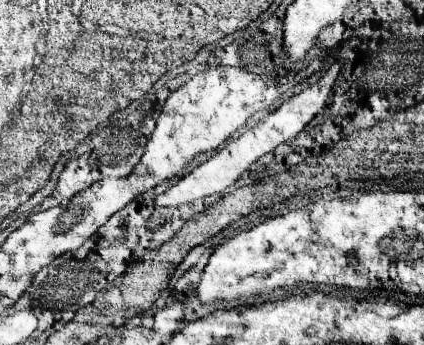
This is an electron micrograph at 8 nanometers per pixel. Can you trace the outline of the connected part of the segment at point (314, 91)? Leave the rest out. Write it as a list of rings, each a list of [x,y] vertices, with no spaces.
[[[333,63],[317,83],[309,85],[307,89],[303,89],[303,93],[293,95],[291,99],[287,99],[281,107],[277,107],[275,111],[271,111],[269,115],[265,115],[263,119],[259,119],[259,123],[255,123],[251,129],[247,129],[243,135],[239,135],[235,141],[229,141],[223,149],[219,149],[211,159],[207,159],[203,165],[195,167],[189,175],[185,175],[181,181],[177,181],[171,189],[167,189],[163,195],[157,195],[155,203],[163,205],[163,207],[177,207],[177,203],[191,203],[195,199],[203,199],[207,195],[215,195],[215,193],[223,193],[229,187],[233,187],[235,183],[241,181],[243,171],[255,163],[253,157],[257,155],[257,159],[263,155],[267,157],[269,151],[273,151],[277,145],[293,139],[325,105],[327,95],[331,93],[335,79],[339,75],[339,63]]]

